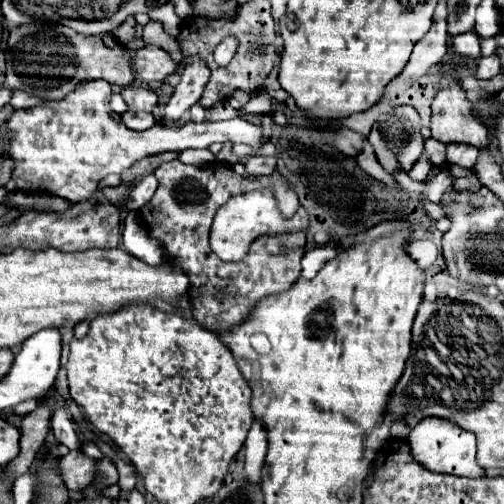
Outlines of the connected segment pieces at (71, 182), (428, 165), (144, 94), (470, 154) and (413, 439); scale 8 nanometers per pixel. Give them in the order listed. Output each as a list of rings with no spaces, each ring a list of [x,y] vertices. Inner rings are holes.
[[[89,81],[81,83],[73,93],[69,93],[61,101],[53,101],[53,107],[33,107],[33,109],[17,109],[13,117],[7,121],[7,129],[11,133],[11,159],[15,163],[13,179],[17,183],[17,189],[31,191],[31,193],[49,193],[55,197],[61,197],[69,203],[77,203],[87,199],[97,187],[99,181],[105,179],[111,173],[123,173],[129,169],[135,161],[157,155],[163,151],[185,151],[193,147],[209,147],[211,143],[219,141],[231,141],[231,143],[247,143],[255,149],[261,147],[261,127],[235,117],[229,121],[187,121],[185,125],[155,125],[147,131],[131,131],[121,123],[121,117],[115,115],[109,109],[109,97],[111,97],[111,85],[105,81]]]
[[[423,153],[419,158],[419,161],[413,166],[408,175],[411,179],[422,182],[425,181],[432,168],[432,162],[428,154]]]
[[[145,85],[125,87],[125,89],[121,91],[121,95],[123,95],[123,99],[125,99],[125,103],[127,103],[129,107],[135,107],[135,109],[141,109],[141,111],[147,111],[147,113],[151,113],[153,107],[157,105],[157,95],[155,95],[155,91],[151,91],[151,89],[145,87]]]
[[[451,143],[447,145],[447,161],[455,163],[463,169],[473,169],[475,167],[475,159],[477,159],[477,149],[465,143]]]
[[[421,419],[417,427],[413,427],[411,435],[407,437],[413,457],[435,473],[459,475],[459,477],[483,477],[485,471],[475,461],[475,435],[457,427],[457,423],[447,419]]]

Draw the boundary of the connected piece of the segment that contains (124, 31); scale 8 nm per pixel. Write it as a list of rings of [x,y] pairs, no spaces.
[[[129,17],[121,27],[117,27],[115,31],[113,31],[113,35],[121,41],[121,43],[129,43],[129,41],[133,41],[135,39],[135,19],[133,17]]]

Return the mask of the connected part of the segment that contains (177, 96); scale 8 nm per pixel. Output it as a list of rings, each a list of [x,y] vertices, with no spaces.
[[[187,57],[187,59],[183,59],[183,65],[185,65],[185,69],[183,69],[181,81],[175,87],[173,97],[165,105],[167,115],[171,115],[171,121],[179,121],[181,117],[185,117],[189,107],[201,99],[203,89],[211,75],[211,71],[203,59]]]

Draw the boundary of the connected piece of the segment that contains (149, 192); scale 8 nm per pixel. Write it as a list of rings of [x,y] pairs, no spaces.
[[[145,175],[139,183],[135,183],[127,195],[127,201],[125,201],[125,207],[127,211],[135,211],[135,209],[141,209],[155,193],[157,189],[157,179],[155,175]]]

